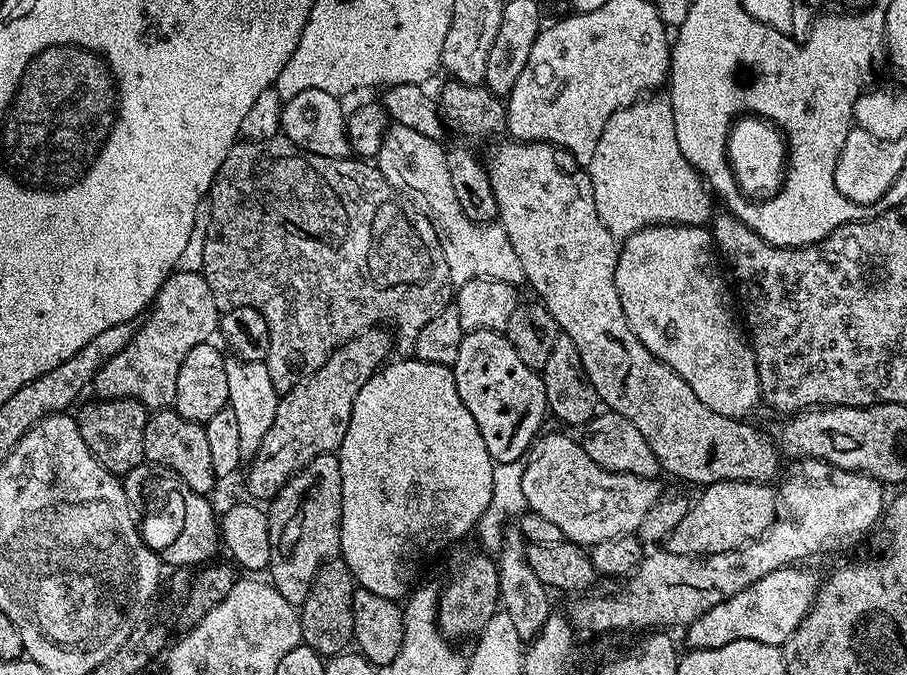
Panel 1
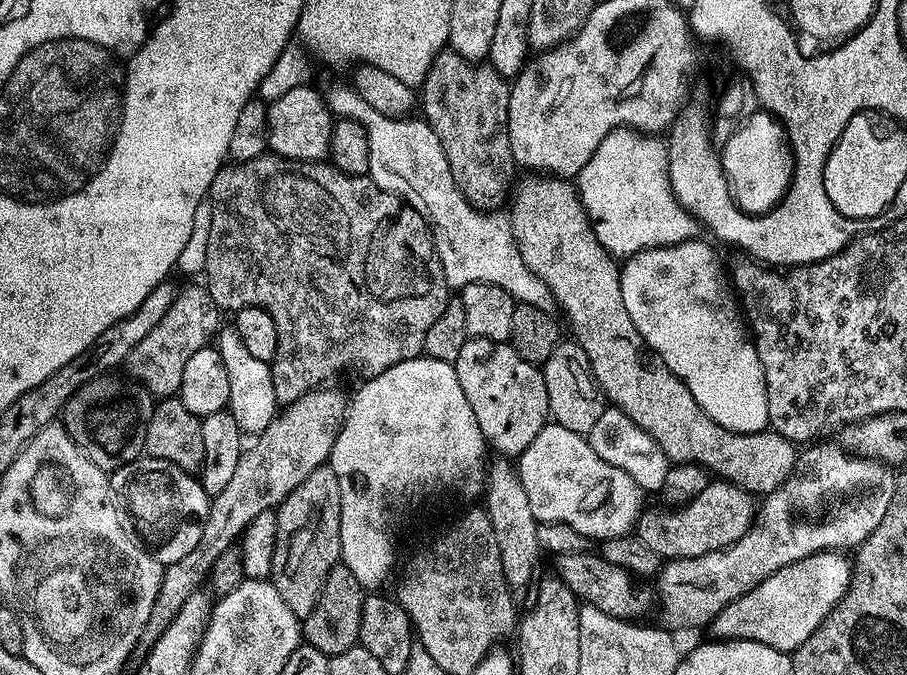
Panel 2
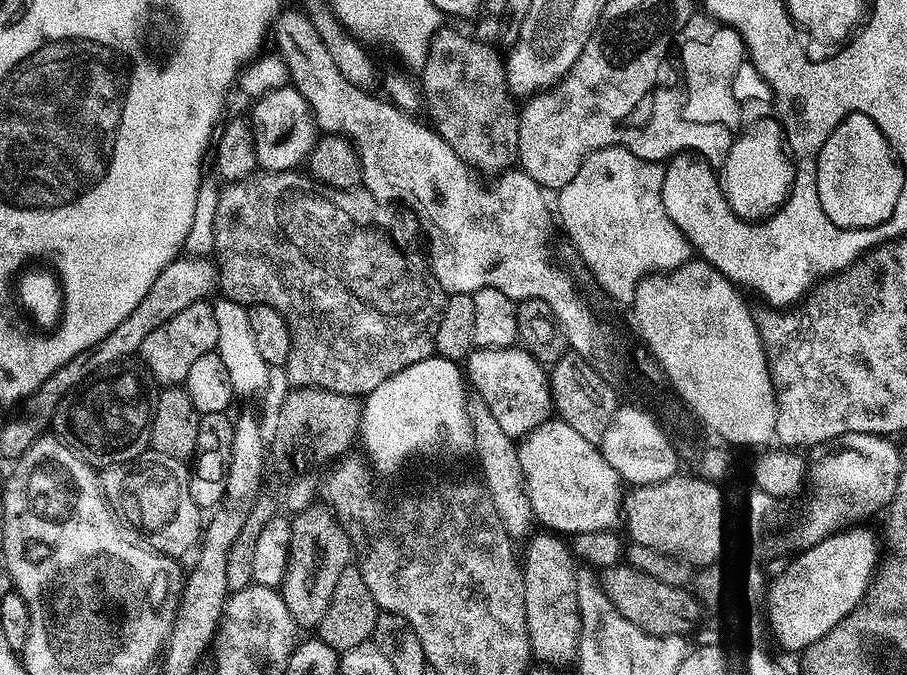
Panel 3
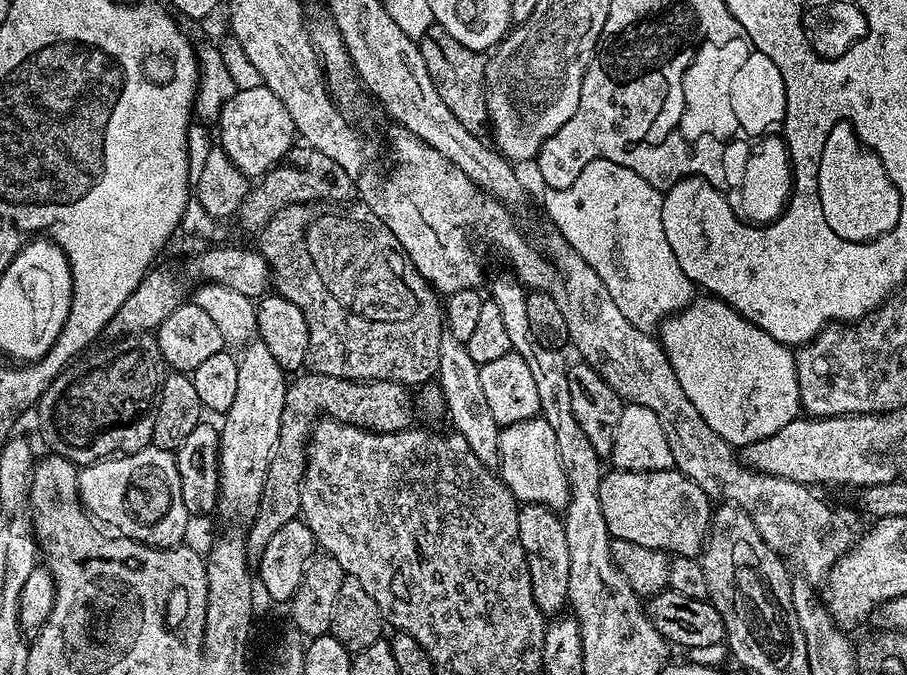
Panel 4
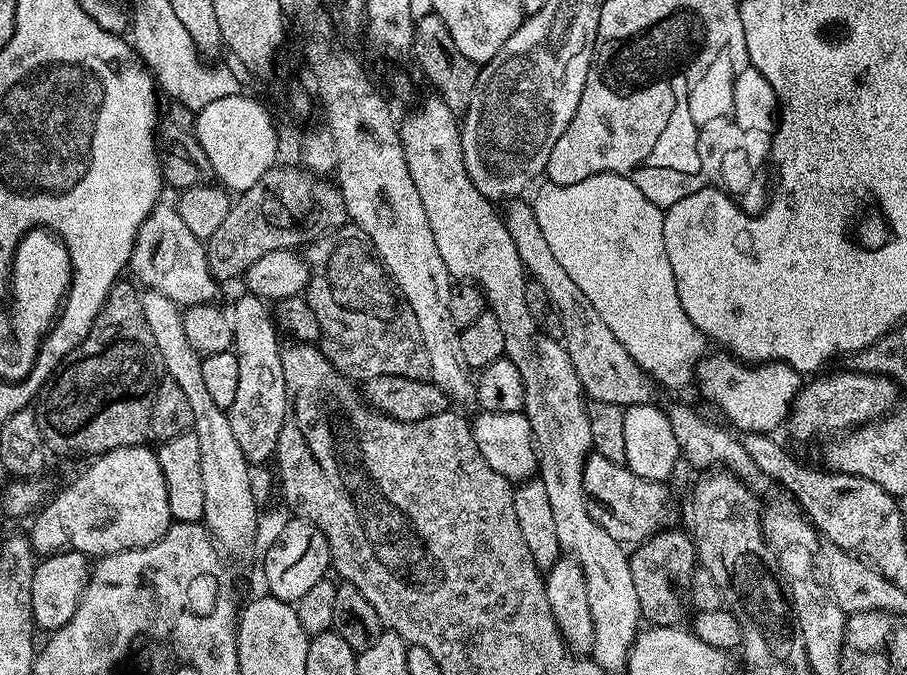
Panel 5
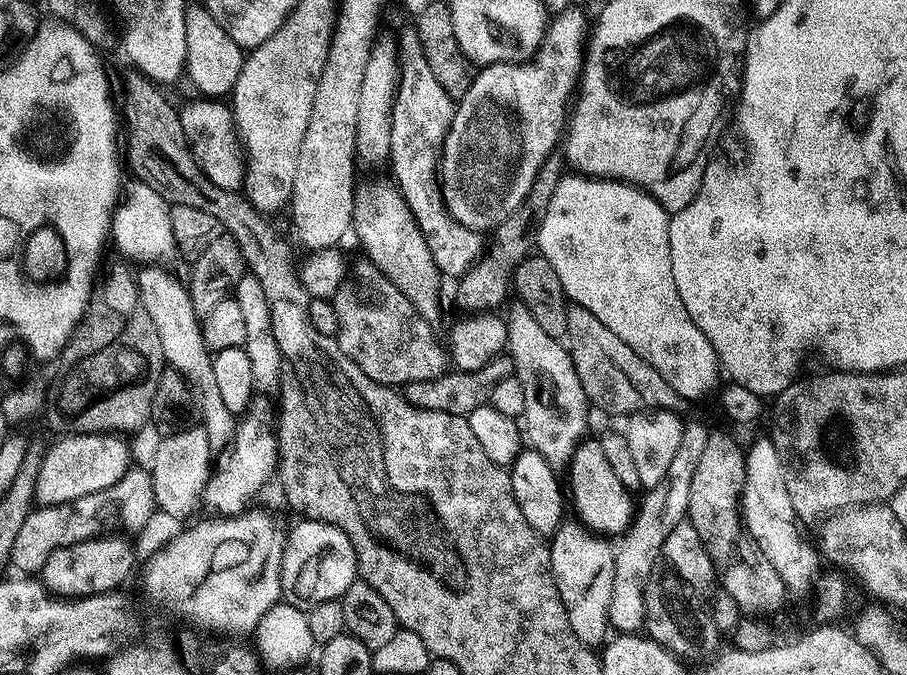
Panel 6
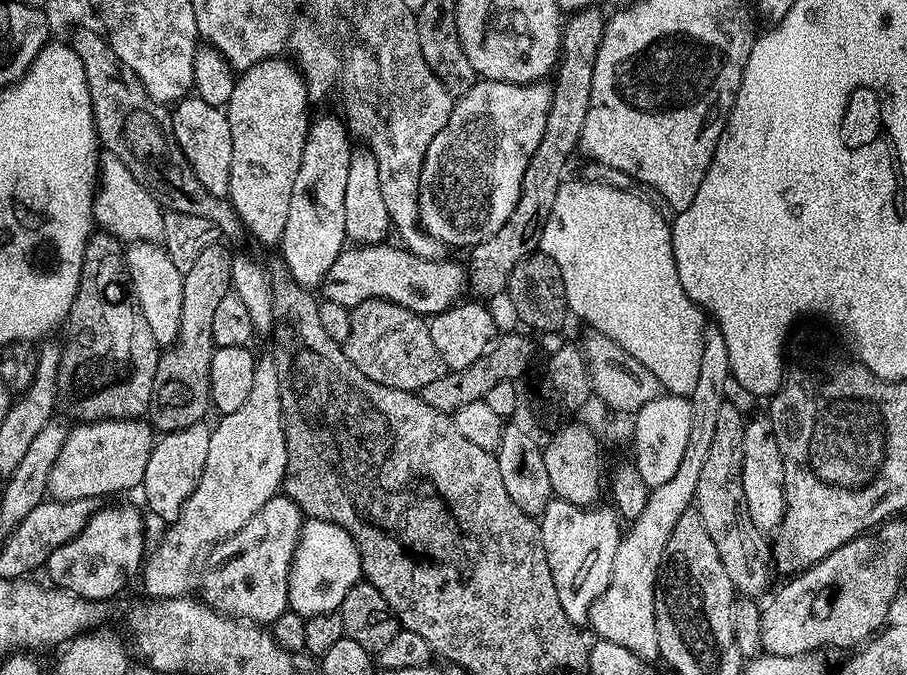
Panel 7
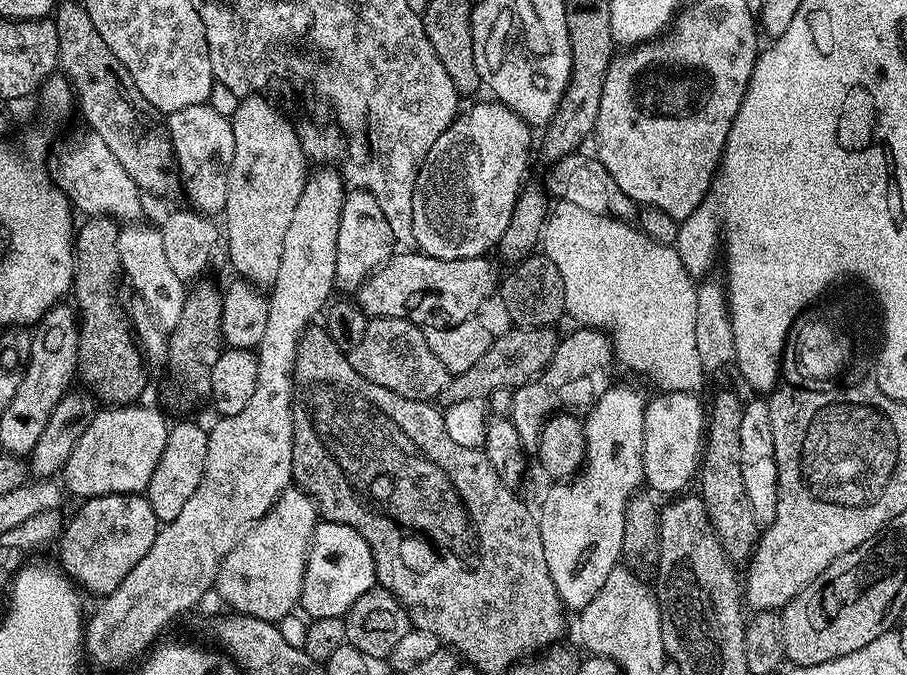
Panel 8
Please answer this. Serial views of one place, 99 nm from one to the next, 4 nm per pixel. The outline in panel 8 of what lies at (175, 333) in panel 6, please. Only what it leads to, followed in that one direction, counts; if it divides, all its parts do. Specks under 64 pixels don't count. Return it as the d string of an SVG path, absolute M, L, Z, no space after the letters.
M128 222L123 225L118 234L118 258L121 273L132 283L132 288L144 299L151 319L157 328L171 330L178 326L182 319L182 306L186 306L185 281L174 274L170 261L166 258L166 250L162 247L162 234L159 227L144 224L145 222Z

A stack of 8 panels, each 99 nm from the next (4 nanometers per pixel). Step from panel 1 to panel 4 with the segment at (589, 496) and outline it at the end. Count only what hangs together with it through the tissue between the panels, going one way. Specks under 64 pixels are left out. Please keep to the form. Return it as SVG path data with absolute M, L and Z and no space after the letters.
M543 418L501 427L498 475L520 504L545 504L553 510L568 507L568 479L558 458L554 430Z

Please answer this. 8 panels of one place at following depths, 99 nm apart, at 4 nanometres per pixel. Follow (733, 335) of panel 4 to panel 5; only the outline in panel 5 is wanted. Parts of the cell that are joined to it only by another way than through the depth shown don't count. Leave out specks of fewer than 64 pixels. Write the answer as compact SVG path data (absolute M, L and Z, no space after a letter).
M717 351L717 356L705 355L696 365L696 380L700 392L733 424L733 429L745 432L771 433L785 423L792 404L802 387L801 373L788 364L769 362L767 364L745 364L727 351Z

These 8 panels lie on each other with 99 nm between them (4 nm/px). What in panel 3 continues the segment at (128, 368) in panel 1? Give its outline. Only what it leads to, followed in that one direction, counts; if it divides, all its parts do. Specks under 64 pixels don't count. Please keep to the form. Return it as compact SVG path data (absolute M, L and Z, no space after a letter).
M208 300L194 302L194 306L186 306L179 314L174 314L170 322L162 322L158 330L153 330L142 342L138 356L145 368L152 373L152 379L160 386L183 385L186 374L190 374L190 366L194 366L202 354L216 351L218 342L218 321L214 318L212 304Z

